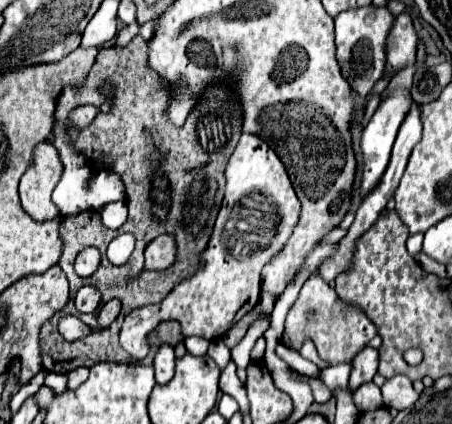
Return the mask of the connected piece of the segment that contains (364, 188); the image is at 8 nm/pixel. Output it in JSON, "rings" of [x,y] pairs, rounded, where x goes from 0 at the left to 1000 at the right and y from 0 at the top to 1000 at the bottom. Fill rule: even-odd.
{"rings":[[[874,212],[852,241],[838,245],[834,264],[825,269],[825,278],[816,283],[812,302],[803,307],[803,321],[799,321],[799,363],[803,363],[803,415],[799,415],[799,439],[794,439],[794,453],[799,462],[808,467],[816,453],[830,448],[830,439],[843,429],[852,401],[856,401],[856,387],[861,387],[861,373],[865,373],[865,349],[869,349],[869,335],[874,335],[874,321],[878,321],[878,307],[900,269],[909,250],[909,231],[896,212]]]}

